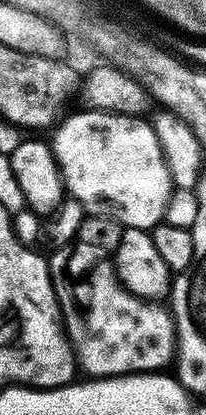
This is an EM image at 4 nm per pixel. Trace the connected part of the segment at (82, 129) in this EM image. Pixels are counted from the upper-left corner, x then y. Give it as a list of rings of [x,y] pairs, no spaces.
[[[85,111],[78,112],[75,116],[67,115],[53,129],[55,132],[52,147],[54,156],[58,159],[58,165],[62,168],[65,189],[73,199],[82,203],[87,213],[96,216],[112,216],[126,228],[153,230],[156,225],[163,223],[166,207],[175,189],[174,179],[170,176],[170,166],[154,133],[153,123],[146,121],[145,124],[145,119],[115,111]]]

